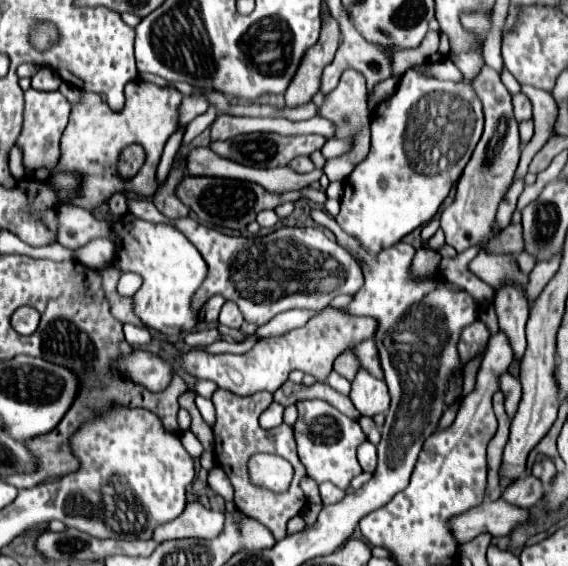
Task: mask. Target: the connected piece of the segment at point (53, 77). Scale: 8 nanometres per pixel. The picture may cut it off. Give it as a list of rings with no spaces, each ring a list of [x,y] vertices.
[[[40,69],[37,74],[31,78],[31,87],[38,91],[56,91],[61,84],[59,74],[51,69]]]

